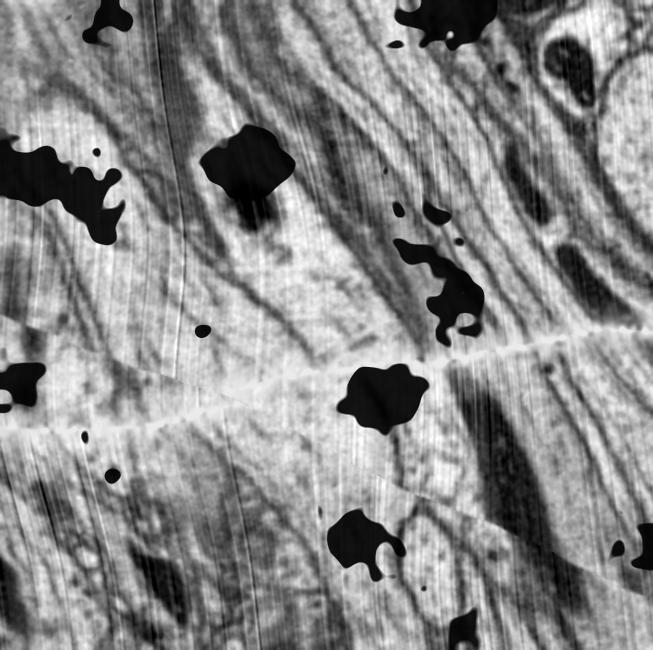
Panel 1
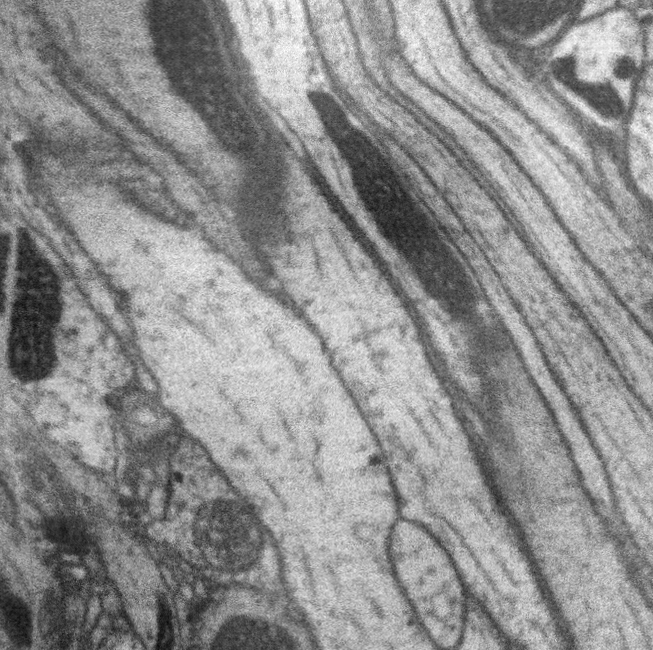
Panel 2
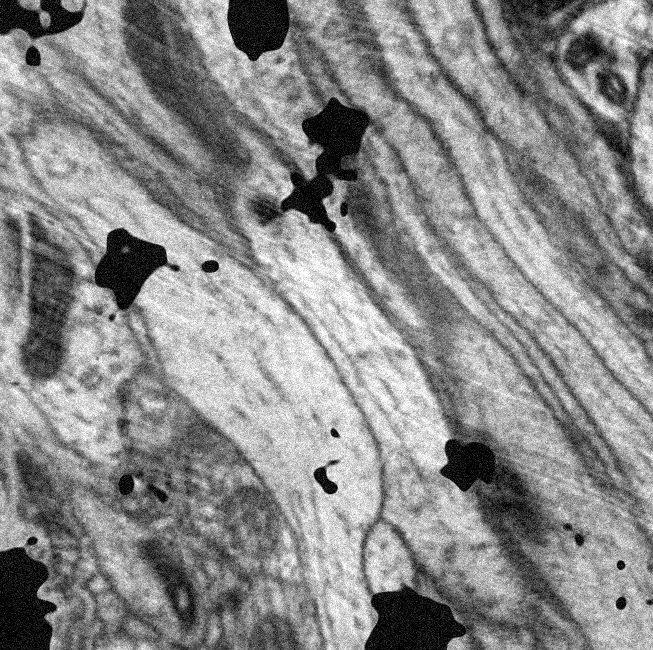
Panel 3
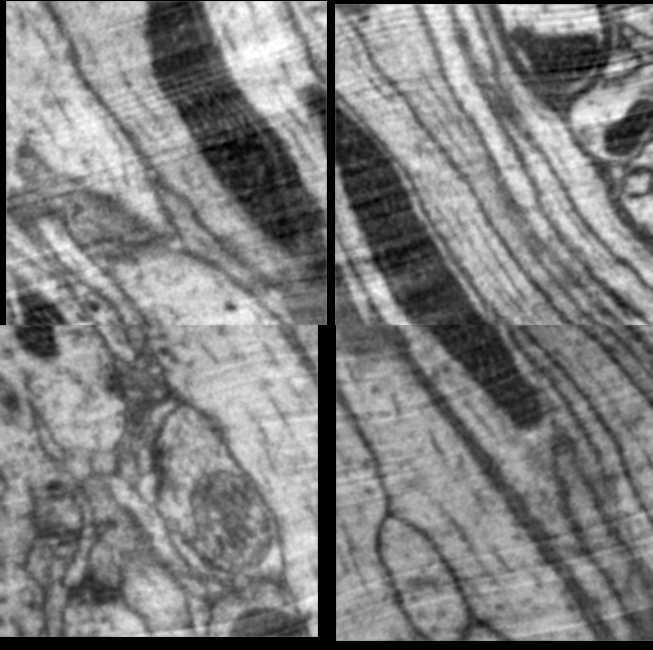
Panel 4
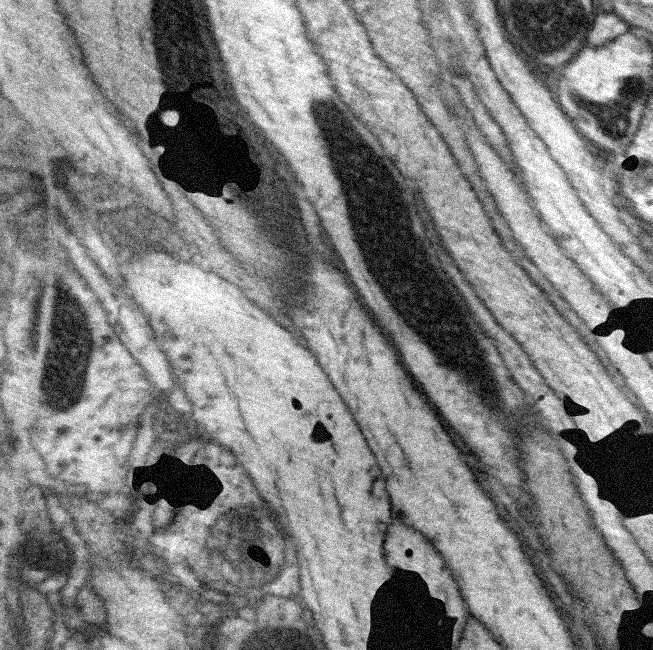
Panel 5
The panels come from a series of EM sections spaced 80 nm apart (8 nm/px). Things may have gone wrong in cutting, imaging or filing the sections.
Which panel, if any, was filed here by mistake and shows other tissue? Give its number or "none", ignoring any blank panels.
none

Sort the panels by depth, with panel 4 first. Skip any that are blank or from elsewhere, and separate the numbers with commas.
4, 5, 2, 3, 1

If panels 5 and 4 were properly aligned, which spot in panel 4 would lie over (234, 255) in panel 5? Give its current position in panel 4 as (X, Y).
(218, 230)

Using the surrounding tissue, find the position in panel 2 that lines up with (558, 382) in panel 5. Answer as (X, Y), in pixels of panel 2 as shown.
(563, 374)

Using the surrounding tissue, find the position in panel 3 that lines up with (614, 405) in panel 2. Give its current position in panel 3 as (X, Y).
(605, 398)

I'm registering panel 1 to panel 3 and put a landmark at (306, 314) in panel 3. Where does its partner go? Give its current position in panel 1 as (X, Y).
(289, 318)

